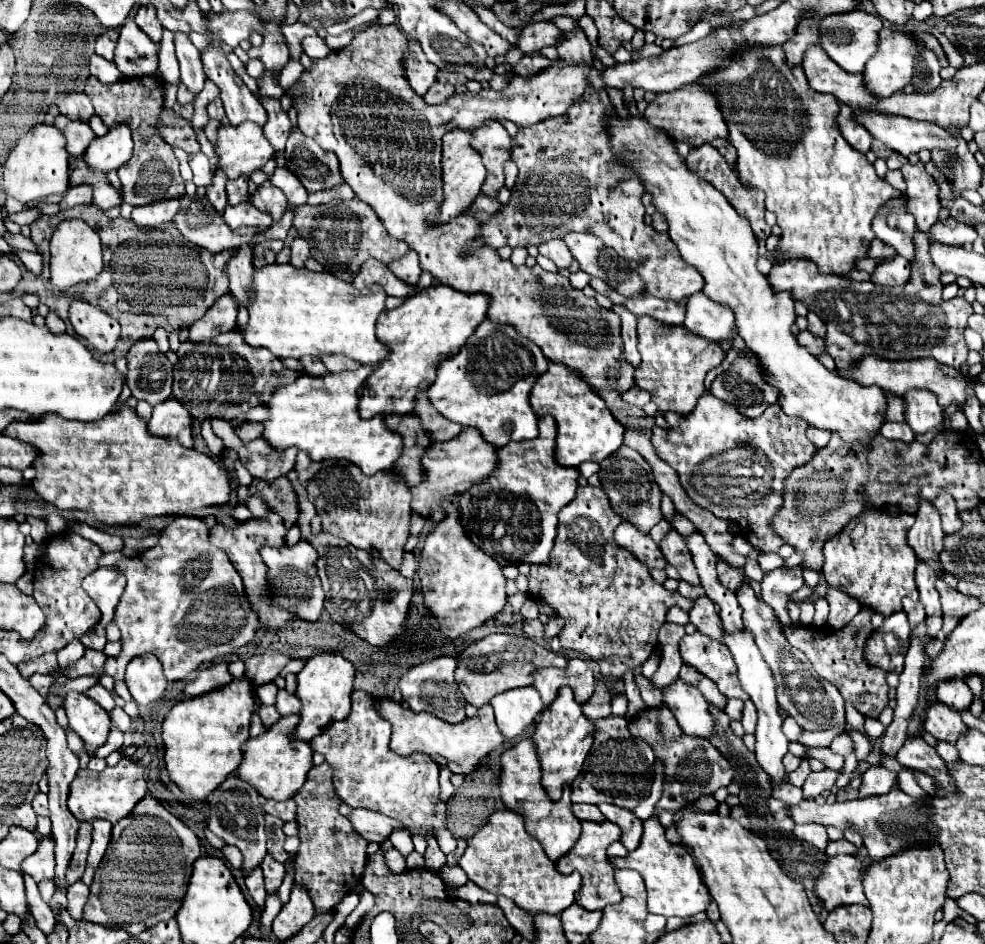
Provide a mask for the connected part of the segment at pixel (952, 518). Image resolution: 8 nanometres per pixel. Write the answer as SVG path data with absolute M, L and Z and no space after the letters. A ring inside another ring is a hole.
M939 493L939 497L933 501L933 505L937 507L937 511L941 515L943 531L945 533L959 533L959 529L963 527L963 521L959 517L959 509L957 509L953 497L949 493Z

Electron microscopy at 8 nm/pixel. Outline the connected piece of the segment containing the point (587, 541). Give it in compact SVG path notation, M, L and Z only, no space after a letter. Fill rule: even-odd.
M579 487L575 499L565 505L559 513L559 527L557 527L557 539L555 547L551 553L551 559L547 565L531 565L529 573L529 593L531 597L545 599L547 603L553 605L553 609L565 617L565 627L559 633L561 649L573 649L581 651L587 657L595 659L601 667L596 683L604 683L612 694L612 697L619 694L616 690L616 682L608 681L613 677L623 677L625 671L635 671L637 667L647 661L647 657L655 651L658 645L659 627L665 621L665 613L669 607L679 605L683 611L691 611L691 605L695 603L693 599L681 597L679 591L667 591L661 583L657 583L651 575L649 569L633 559L633 555L613 543L613 529L619 525L623 519L611 509L607 495L599 487Z

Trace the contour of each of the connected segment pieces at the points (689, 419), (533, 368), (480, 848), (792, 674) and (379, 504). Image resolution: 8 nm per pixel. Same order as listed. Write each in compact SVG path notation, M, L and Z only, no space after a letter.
M705 393L677 427L669 431L655 427L653 445L657 455L679 473L693 503L721 519L751 525L741 529L743 537L761 553L777 553L785 541L771 529L771 517L783 507L783 481L817 451L805 435L807 427L807 421L787 417L778 404L770 405L757 419L747 419L729 403Z
M485 319L463 349L439 365L437 379L427 389L427 397L443 417L465 427L475 427L485 441L503 447L509 441L525 441L539 435L539 417L531 411L529 395L535 379L547 367L549 361L537 345L519 341L519 333L511 325Z
M511 809L495 811L487 823L471 839L467 839L467 849L461 855L459 865L475 885L489 893L513 899L529 913L537 911L559 915L575 901L573 895L581 887L579 873L561 875L547 853L543 853L539 841L523 829L523 815L511 813Z
M747 577L743 579L743 585L737 591L737 599L739 599L739 605L743 607L745 629L751 631L751 635L755 637L755 643L757 643L763 659L767 661L767 665L771 667L771 671L777 679L777 701L779 701L781 709L787 711L799 723L801 729L807 729L807 731L845 725L845 701L843 701L841 693L827 679L823 679L815 673L813 665L805 659L805 655L799 649L795 649L787 643L787 639L783 637L783 633L779 629L779 621L777 621L773 609L755 597L751 587L747 587Z
M307 453L297 455L295 469L321 515L325 531L343 537L349 545L359 549L369 551L375 547L393 569L399 569L409 537L411 489L403 485L395 473L379 471L367 477L359 467L347 461L311 461Z

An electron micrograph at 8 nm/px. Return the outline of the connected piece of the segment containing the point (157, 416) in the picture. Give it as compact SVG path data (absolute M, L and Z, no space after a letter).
M177 399L163 401L153 407L149 431L159 437L179 439L181 445L193 447L193 417Z

